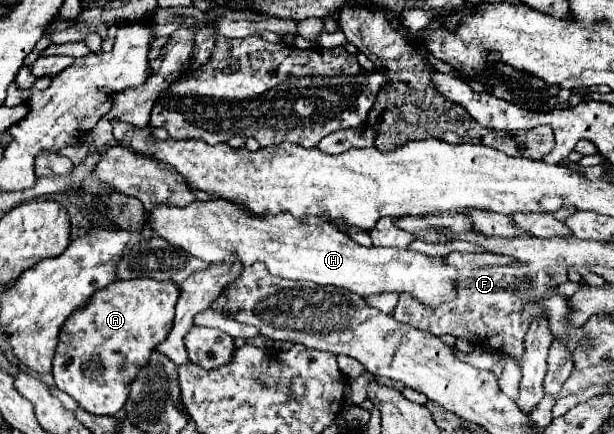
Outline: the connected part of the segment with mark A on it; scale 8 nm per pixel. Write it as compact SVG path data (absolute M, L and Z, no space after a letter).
M153 278L117 280L109 288L95 292L91 304L87 304L81 312L75 312L61 328L59 346L53 360L53 376L57 388L75 398L85 412L99 416L115 416L129 398L129 384L139 376L141 368L149 364L157 344L161 344L165 336L169 336L179 296L181 290L175 282L159 282Z

